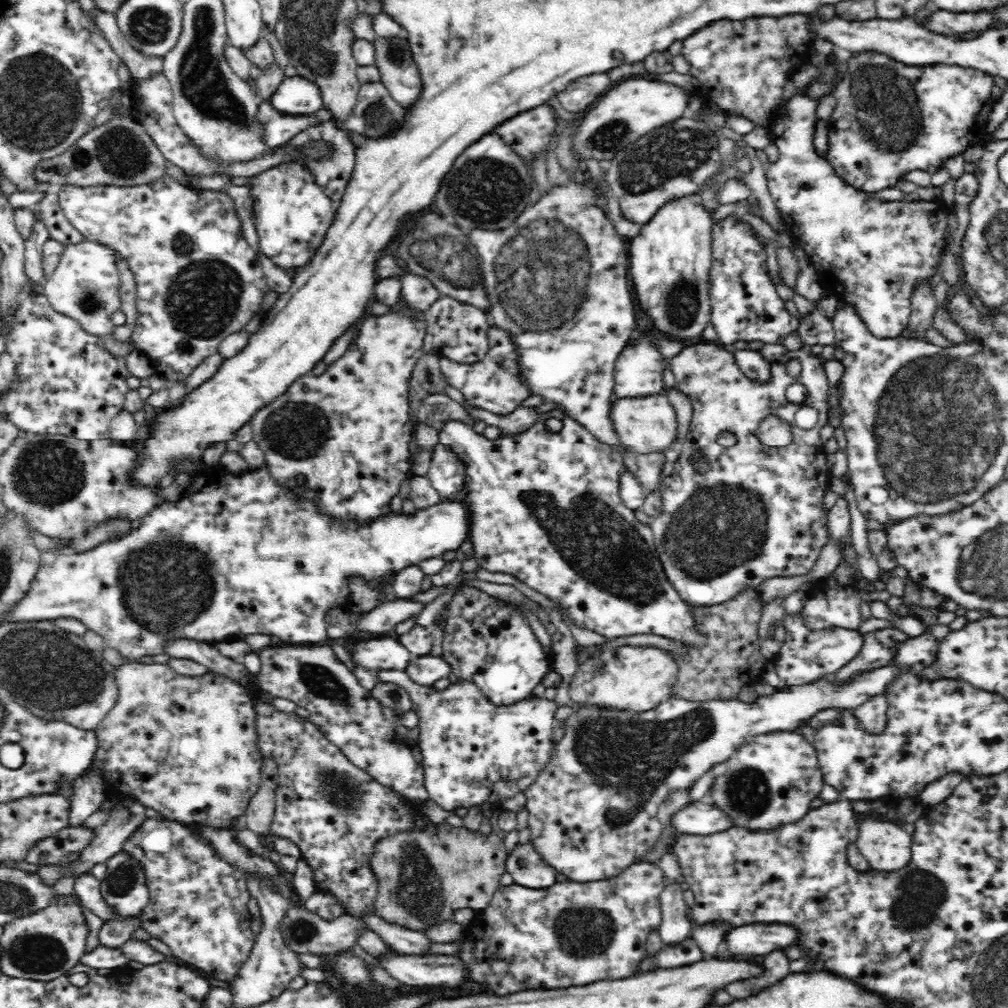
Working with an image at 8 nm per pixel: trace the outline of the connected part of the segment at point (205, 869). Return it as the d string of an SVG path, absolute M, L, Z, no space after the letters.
M158 817L157 819L147 819L143 822L140 829L125 843L124 849L134 853L136 857L142 862L145 869L146 882L149 888L149 903L143 908L142 924L141 928L148 930L152 937L162 940L172 950L172 955L179 960L194 966L196 969L202 971L207 976L212 976L219 980L226 980L232 982L239 970L242 969L244 961L248 960L248 955L252 949L255 934L251 932L251 920L252 916L249 914L247 902L251 900L251 896L246 890L245 884L245 872L240 869L235 863L230 863L224 854L220 853L220 849L216 847L211 840L205 835L207 827L195 822L180 822L178 820L172 820L164 817Z

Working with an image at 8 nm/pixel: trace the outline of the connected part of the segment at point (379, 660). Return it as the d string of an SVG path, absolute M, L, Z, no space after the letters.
M379 636L364 642L356 641L356 654L352 660L356 659L372 670L387 668L406 671L413 657L398 639Z

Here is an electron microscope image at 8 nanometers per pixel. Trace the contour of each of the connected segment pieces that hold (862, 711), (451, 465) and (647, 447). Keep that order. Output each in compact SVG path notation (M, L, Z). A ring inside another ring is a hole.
M887 694L870 698L868 702L854 708L853 716L859 720L860 726L868 734L874 736L884 734L886 726L888 726L887 708L888 708Z
M436 444L432 452L432 462L430 462L430 468L425 476L439 492L441 500L444 501L456 489L459 489L463 481L462 469L458 465L457 459L449 454L443 446Z
M664 392L636 397L617 395L609 401L608 418L614 424L615 431L622 442L630 447L634 454L648 454L664 449L675 437L677 427L675 410Z

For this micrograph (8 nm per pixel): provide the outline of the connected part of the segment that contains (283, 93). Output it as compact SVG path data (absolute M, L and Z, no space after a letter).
M284 77L267 100L272 110L295 117L314 117L323 109L319 90L306 78Z

